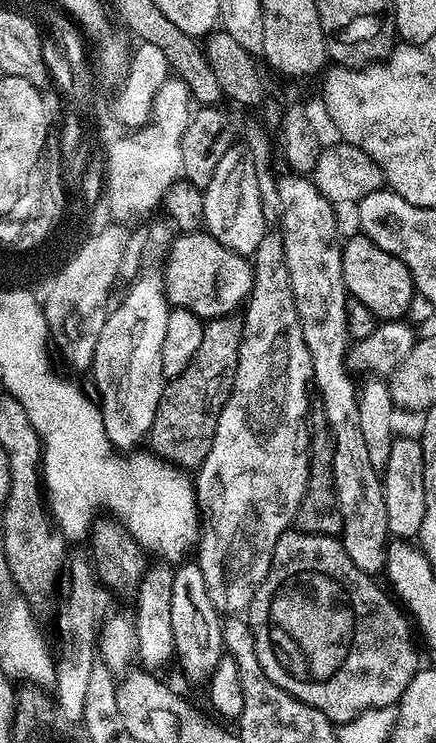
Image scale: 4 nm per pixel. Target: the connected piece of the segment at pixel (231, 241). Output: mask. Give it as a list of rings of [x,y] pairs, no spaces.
[[[237,142],[218,162],[218,170],[214,170],[214,178],[210,178],[210,186],[204,193],[204,225],[209,236],[222,246],[234,250],[238,254],[251,257],[258,242],[262,242],[262,234],[266,227],[263,222],[262,200],[259,198],[258,174],[255,173],[254,158],[251,150],[243,143]]]

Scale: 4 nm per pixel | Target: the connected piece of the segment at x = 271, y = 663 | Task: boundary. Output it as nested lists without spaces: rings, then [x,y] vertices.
[[[289,530],[282,534],[282,538],[278,538],[278,546],[274,546],[270,570],[266,574],[262,586],[258,586],[250,606],[246,609],[248,627],[254,634],[254,646],[258,650],[258,662],[262,666],[266,678],[270,678],[270,682],[274,682],[282,690],[286,690],[294,699],[302,701],[303,704],[314,706],[314,710],[322,710],[322,714],[326,714],[326,718],[336,726],[349,724],[354,718],[358,718],[371,708],[391,708],[399,705],[406,686],[410,686],[414,674],[418,671],[416,652],[412,649],[413,629],[410,627],[409,617],[402,611],[401,605],[387,591],[384,593],[372,580],[375,579],[369,573],[358,570],[358,566],[354,566],[354,562],[350,562],[350,554],[346,554],[343,539]]]

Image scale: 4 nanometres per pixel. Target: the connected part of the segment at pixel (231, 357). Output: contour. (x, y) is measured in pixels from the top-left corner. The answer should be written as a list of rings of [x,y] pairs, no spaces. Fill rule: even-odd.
[[[236,318],[207,321],[198,354],[190,358],[190,366],[186,366],[182,374],[171,377],[165,383],[158,410],[154,414],[150,444],[152,440],[151,451],[169,465],[180,470],[196,470],[206,458],[206,454],[210,454],[214,430],[218,430],[218,418],[234,386],[243,333],[243,323]]]

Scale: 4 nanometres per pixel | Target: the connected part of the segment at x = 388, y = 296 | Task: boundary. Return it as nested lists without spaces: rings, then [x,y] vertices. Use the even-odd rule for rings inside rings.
[[[355,234],[348,241],[343,241],[340,257],[342,258],[342,274],[344,284],[348,287],[351,299],[362,302],[369,308],[377,321],[398,320],[407,317],[408,307],[412,304],[412,296],[416,292],[416,284],[412,281],[412,272],[398,258],[386,254],[386,250],[378,247],[373,240],[363,234]]]

